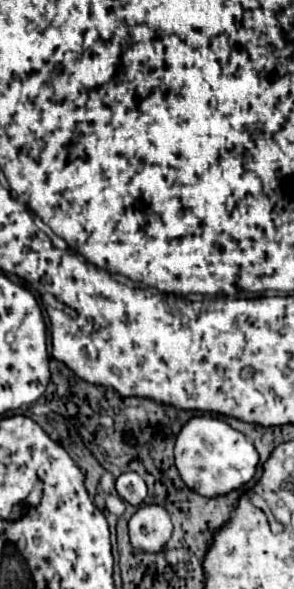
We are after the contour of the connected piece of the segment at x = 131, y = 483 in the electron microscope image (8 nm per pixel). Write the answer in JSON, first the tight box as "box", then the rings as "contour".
{"box":[115,473,147,507],"contour":[[[121,473],[115,481],[115,489],[119,497],[133,507],[141,505],[143,499],[147,497],[147,485],[137,473]]]}

